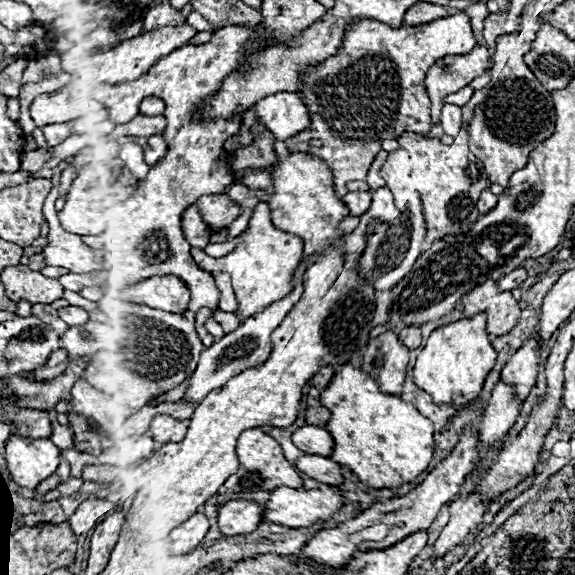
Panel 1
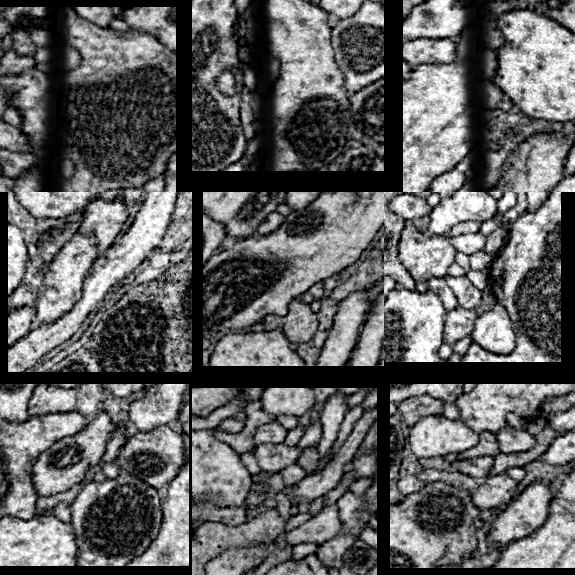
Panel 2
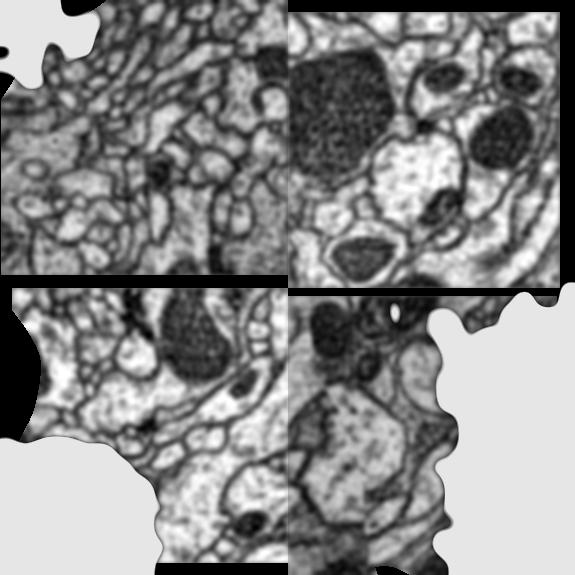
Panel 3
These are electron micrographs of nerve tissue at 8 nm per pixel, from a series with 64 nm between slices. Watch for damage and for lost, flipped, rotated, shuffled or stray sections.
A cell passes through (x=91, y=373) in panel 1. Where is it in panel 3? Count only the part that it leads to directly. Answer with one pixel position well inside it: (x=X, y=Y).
(x=138, y=356)

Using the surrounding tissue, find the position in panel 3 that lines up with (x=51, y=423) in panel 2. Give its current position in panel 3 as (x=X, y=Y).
(x=428, y=43)

